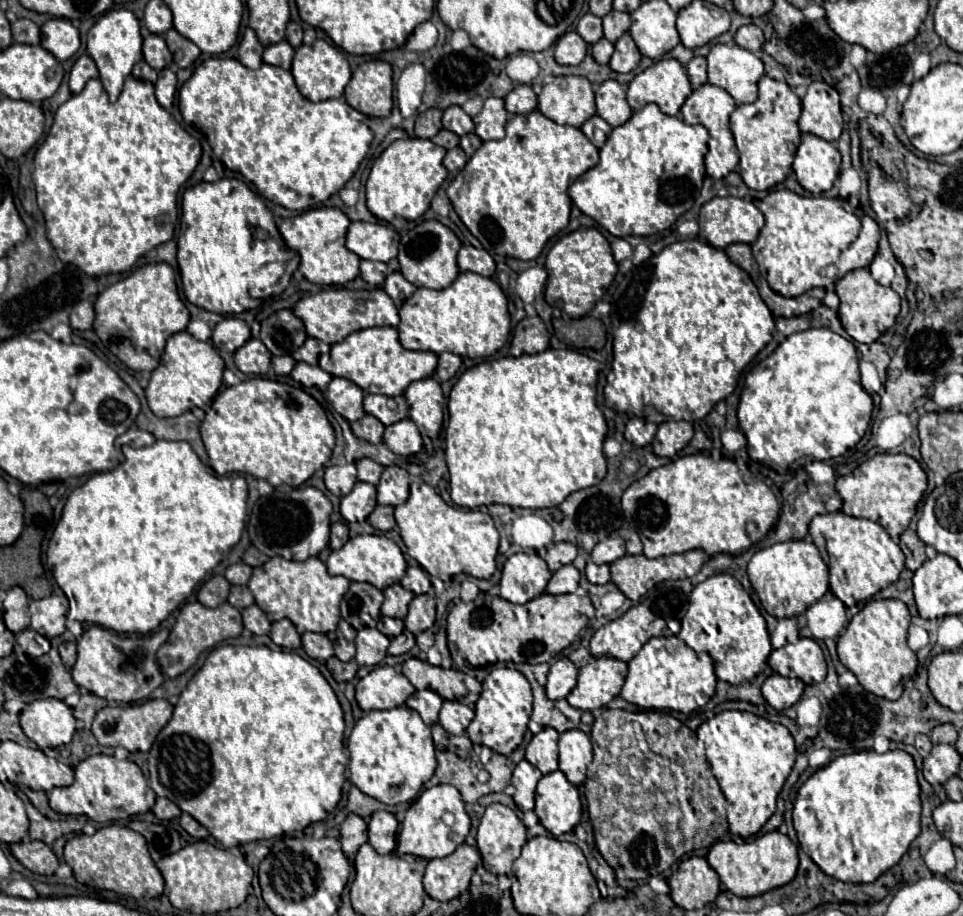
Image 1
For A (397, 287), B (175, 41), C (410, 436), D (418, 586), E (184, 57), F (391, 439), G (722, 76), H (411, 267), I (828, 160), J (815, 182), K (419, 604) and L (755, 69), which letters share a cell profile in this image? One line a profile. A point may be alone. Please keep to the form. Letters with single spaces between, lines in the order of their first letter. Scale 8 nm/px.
A
B E
C F
D
G L
H
I J
K

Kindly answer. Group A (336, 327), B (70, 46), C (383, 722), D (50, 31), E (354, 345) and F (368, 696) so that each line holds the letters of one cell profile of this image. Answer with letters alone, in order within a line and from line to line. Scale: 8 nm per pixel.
A
B D
C
E
F

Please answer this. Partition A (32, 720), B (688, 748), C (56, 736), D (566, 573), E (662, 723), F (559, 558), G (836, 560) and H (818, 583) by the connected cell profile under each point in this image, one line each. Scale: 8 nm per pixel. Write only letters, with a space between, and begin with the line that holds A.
A C
B E
D
F
G
H

